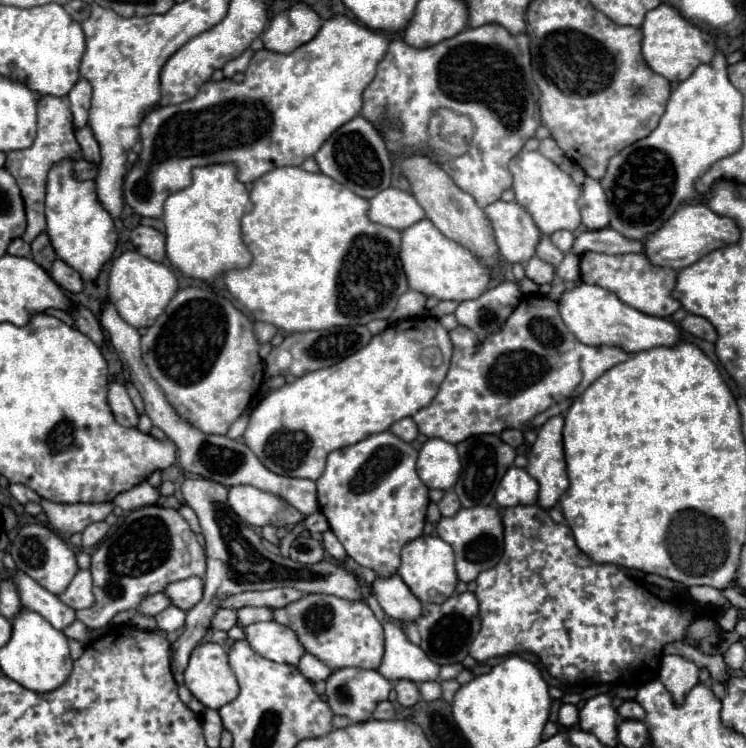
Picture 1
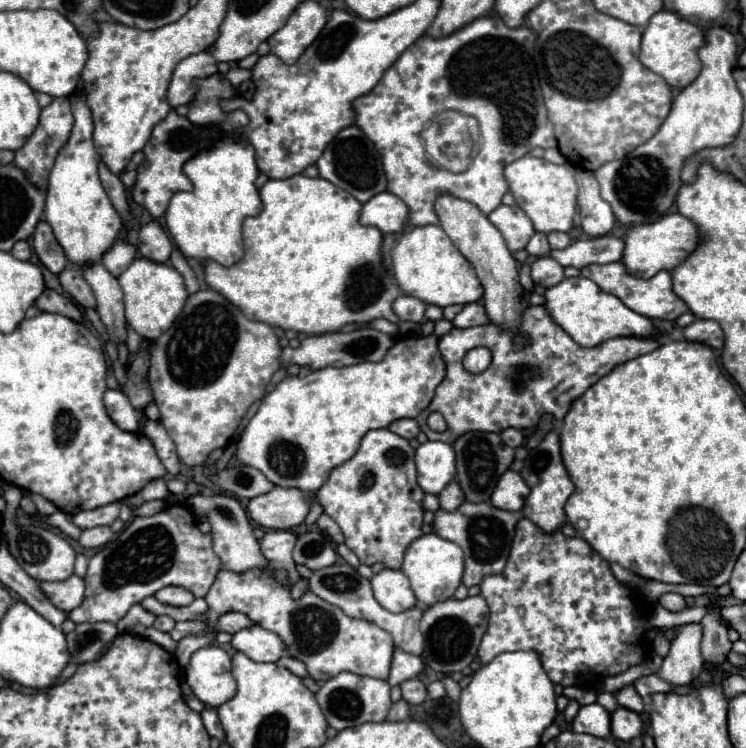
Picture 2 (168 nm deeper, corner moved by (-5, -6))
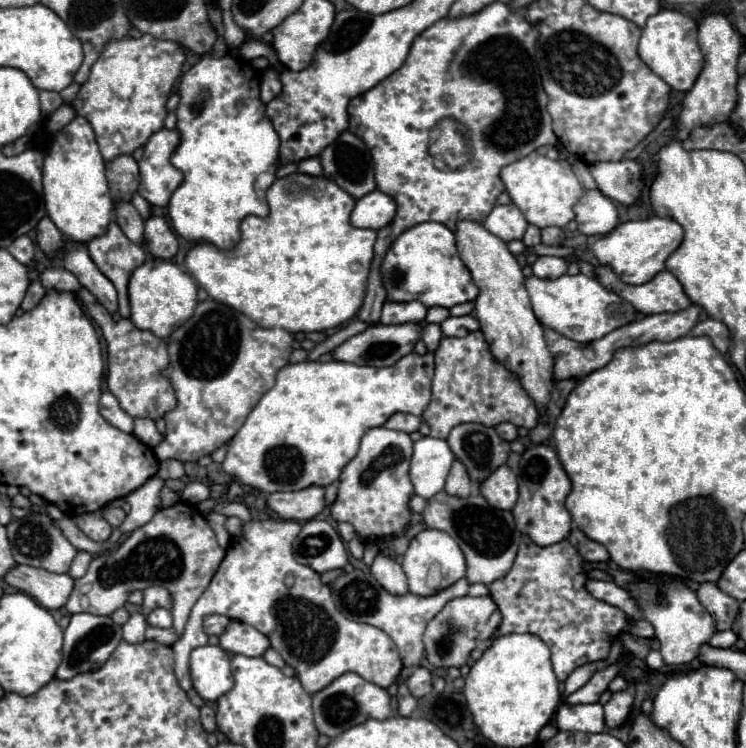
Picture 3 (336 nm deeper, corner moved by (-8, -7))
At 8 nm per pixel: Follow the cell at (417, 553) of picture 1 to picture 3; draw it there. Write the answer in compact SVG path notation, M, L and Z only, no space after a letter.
M422 529L410 541L410 547L402 557L402 569L408 577L408 589L414 595L434 595L466 575L464 553L460 551L458 543L446 531L436 529Z

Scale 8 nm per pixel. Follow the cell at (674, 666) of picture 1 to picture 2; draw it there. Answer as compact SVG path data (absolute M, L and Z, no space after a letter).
M685 624L675 630L677 638L671 642L671 650L657 676L673 686L687 686L693 684L703 670L703 658L699 652L701 624Z

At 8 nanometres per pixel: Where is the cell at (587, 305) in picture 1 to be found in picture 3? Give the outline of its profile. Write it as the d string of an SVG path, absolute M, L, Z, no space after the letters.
M536 275L526 277L526 289L532 301L534 315L544 327L550 327L562 333L568 339L578 343L590 343L604 337L606 333L630 323L636 315L632 305L620 299L614 291L602 287L594 277L578 275L560 275L558 279L540 279Z

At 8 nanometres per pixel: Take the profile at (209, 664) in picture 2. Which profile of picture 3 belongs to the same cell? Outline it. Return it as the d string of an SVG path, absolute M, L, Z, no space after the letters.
M218 645L196 647L190 653L190 677L204 701L216 701L232 689L230 653Z

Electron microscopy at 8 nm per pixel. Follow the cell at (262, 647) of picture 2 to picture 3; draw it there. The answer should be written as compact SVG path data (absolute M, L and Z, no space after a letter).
M230 621L218 639L224 651L242 653L248 657L260 657L270 647L266 635L256 631L252 625L240 621Z

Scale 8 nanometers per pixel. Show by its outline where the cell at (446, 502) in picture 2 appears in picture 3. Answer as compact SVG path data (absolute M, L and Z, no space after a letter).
M454 459L452 463L444 491L456 497L468 497L472 491L472 479L468 479L468 471L464 471L464 465L458 459Z

